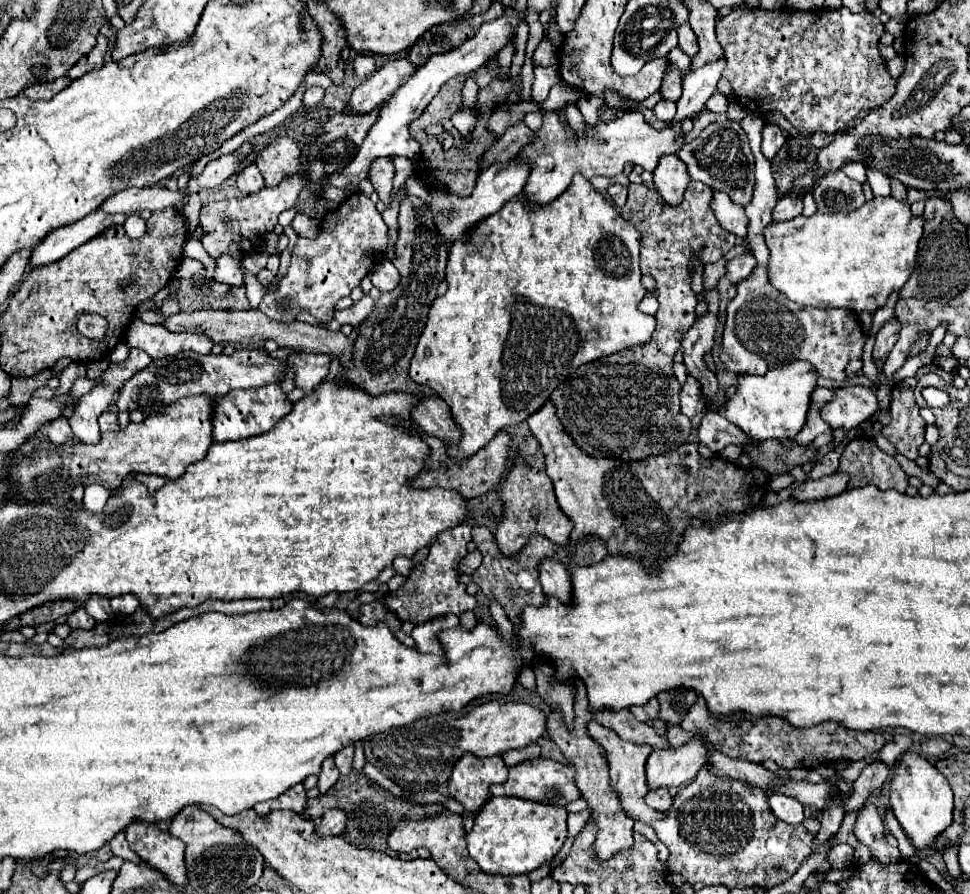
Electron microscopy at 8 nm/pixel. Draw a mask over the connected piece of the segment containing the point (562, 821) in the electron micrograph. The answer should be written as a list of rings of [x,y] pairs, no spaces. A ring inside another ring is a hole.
[[[490,797],[476,813],[472,831],[466,833],[468,853],[484,873],[492,875],[522,875],[542,867],[550,861],[568,835],[568,811],[562,807],[548,807],[518,797]]]

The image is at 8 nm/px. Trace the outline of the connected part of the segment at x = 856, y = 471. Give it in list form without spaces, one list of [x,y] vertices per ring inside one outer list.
[[[858,437],[846,443],[838,471],[848,473],[850,481],[856,481],[856,487],[872,483],[878,489],[896,489],[898,493],[906,493],[908,487],[908,475],[872,437]]]

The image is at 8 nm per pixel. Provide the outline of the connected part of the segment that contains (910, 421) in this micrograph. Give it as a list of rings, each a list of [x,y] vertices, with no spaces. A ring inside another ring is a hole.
[[[918,377],[904,379],[892,389],[890,415],[892,421],[882,429],[882,435],[908,459],[918,459],[920,445],[924,443],[926,421],[920,417],[918,405],[914,401],[914,387]]]

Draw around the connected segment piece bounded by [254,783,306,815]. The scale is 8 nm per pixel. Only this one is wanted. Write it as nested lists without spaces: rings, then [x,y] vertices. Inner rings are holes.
[[[298,783],[294,787],[290,787],[286,793],[282,793],[280,797],[276,799],[270,799],[270,801],[264,801],[264,803],[256,803],[256,813],[260,815],[266,815],[274,809],[290,809],[290,811],[296,811],[296,813],[302,813],[306,805],[306,791],[304,791],[304,785]]]

